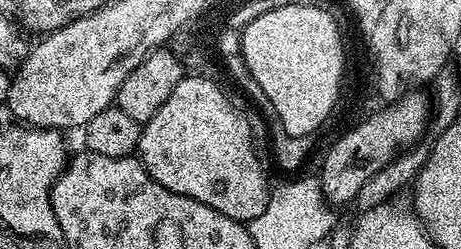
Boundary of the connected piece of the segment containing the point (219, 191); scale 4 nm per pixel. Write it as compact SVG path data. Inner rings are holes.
M183 76L182 81L176 83L176 91L164 99L164 107L160 107L160 111L141 126L142 138L138 140L137 152L154 180L173 193L196 199L220 211L220 215L228 215L228 219L248 223L268 207L270 189L266 185L266 173L258 162L254 141L250 138L250 125L222 89L221 84L208 78Z

